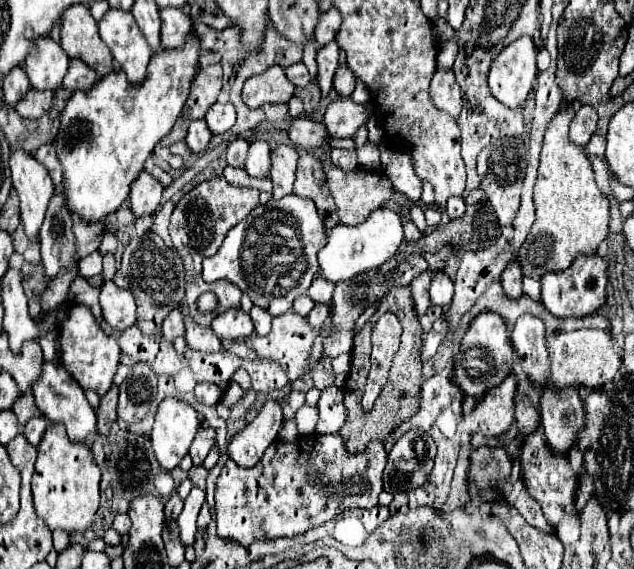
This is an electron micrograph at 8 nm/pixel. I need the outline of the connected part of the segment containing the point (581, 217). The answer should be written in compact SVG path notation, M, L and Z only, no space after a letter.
M564 106L564 110L556 112L556 118L548 122L548 130L544 136L542 152L540 152L540 166L538 178L534 184L534 204L536 204L536 220L530 230L530 238L518 250L518 262L522 264L524 276L542 278L544 272L558 272L566 270L578 254L592 254L598 250L600 242L608 236L608 222L610 222L610 200L598 188L592 172L592 164L584 148L578 148L568 140L568 126L574 118L574 110Z

